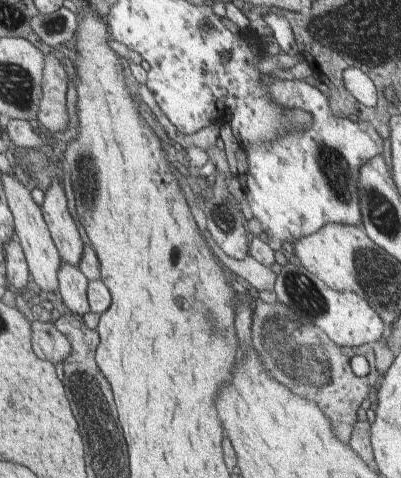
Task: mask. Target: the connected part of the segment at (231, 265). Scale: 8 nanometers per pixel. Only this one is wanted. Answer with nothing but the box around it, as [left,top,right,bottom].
[200,230,277,292]

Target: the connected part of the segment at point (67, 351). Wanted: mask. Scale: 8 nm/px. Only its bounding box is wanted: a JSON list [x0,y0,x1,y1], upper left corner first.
[31,321,71,364]

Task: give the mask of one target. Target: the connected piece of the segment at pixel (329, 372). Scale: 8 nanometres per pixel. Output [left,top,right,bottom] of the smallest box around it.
[240,298,381,442]

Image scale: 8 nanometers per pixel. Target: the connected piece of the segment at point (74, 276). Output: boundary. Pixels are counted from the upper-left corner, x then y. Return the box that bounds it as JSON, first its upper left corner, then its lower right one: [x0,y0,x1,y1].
[58,261,90,317]

